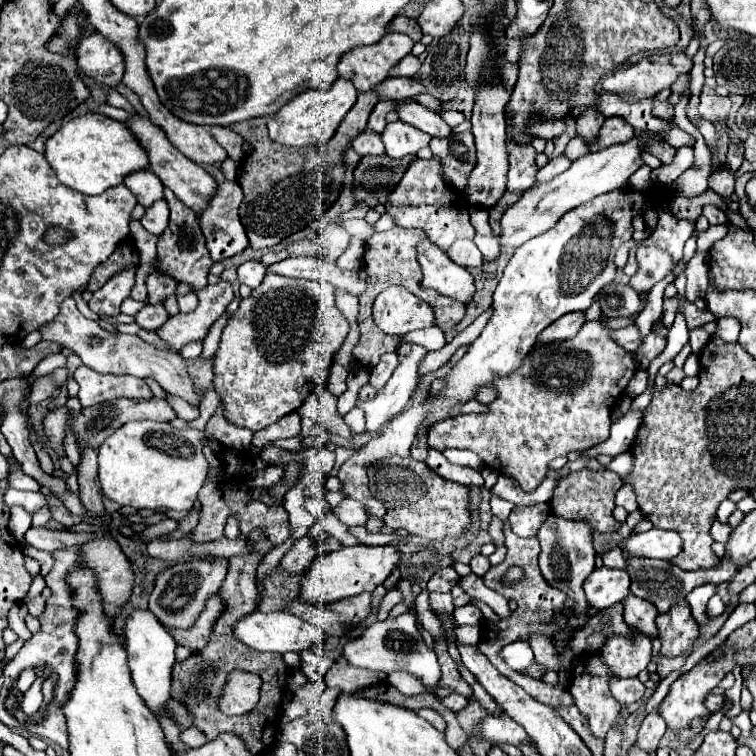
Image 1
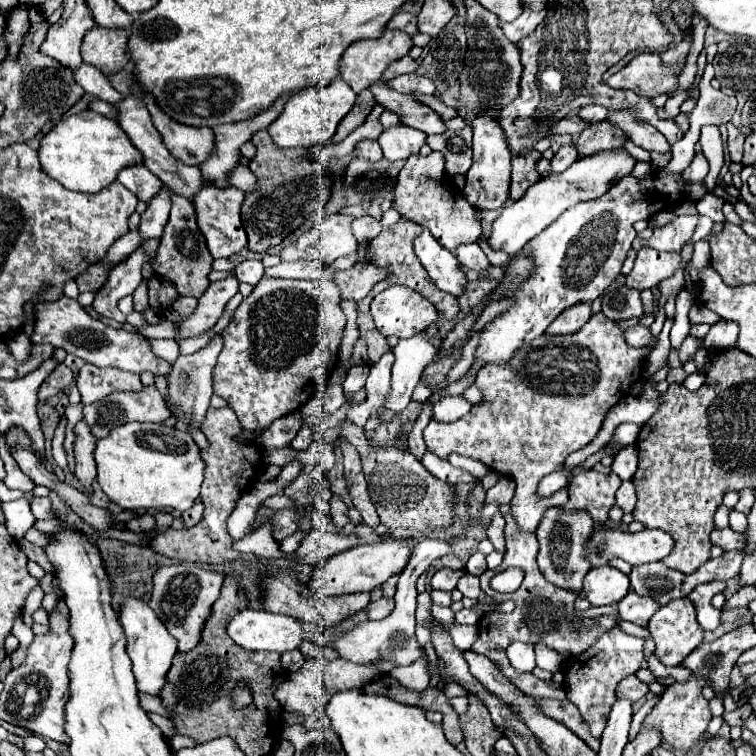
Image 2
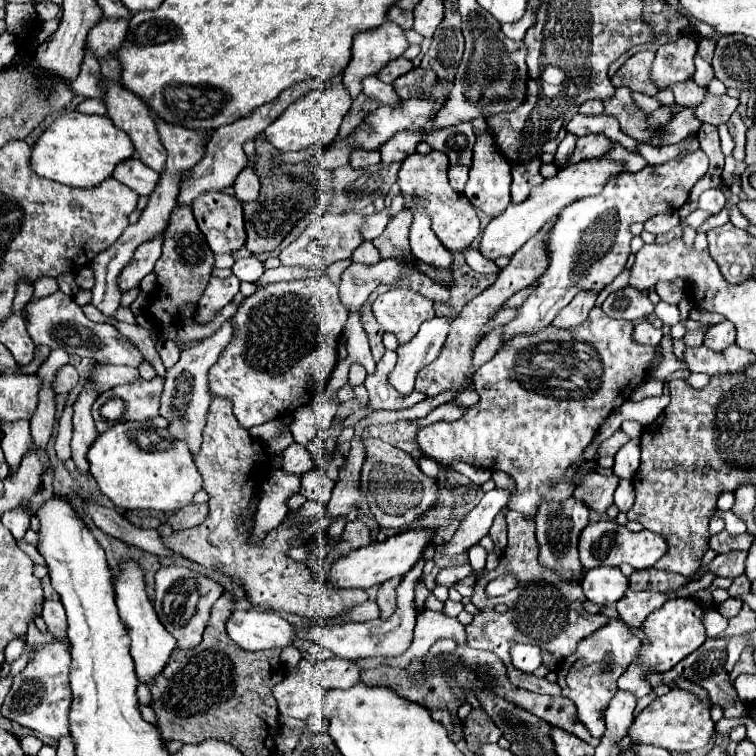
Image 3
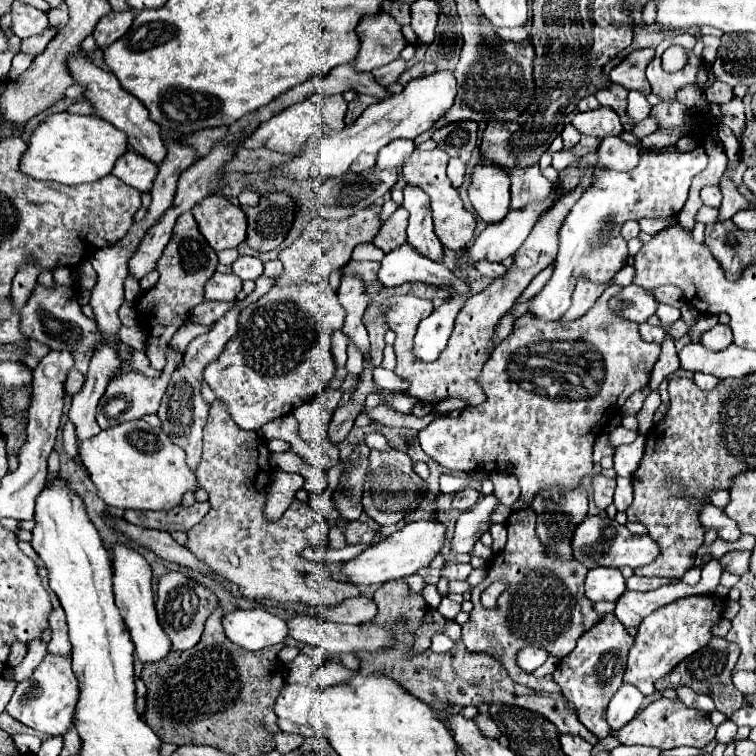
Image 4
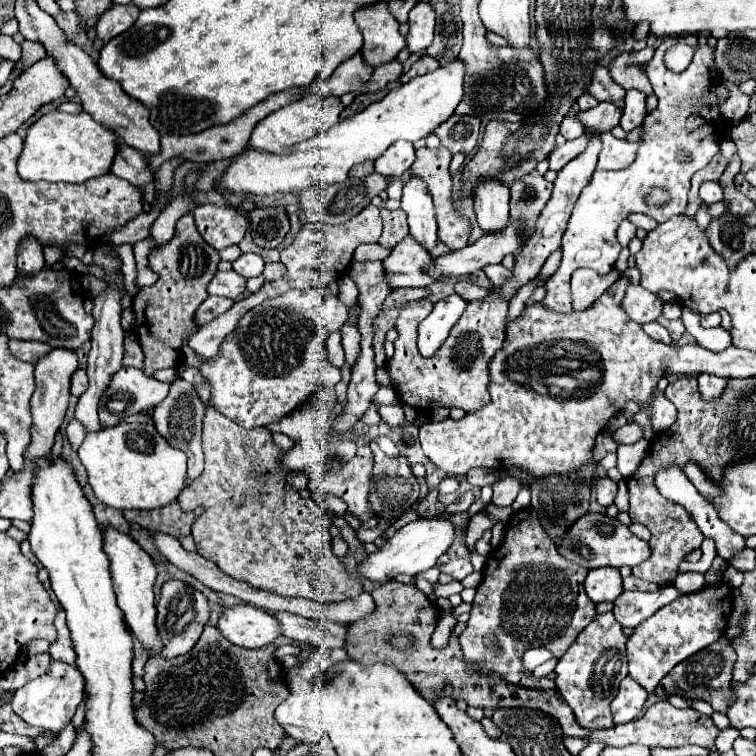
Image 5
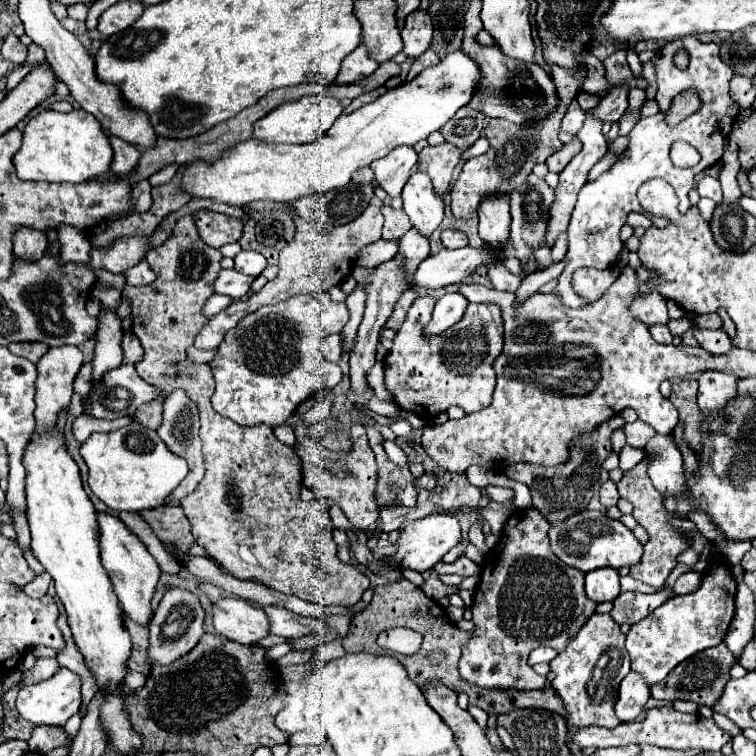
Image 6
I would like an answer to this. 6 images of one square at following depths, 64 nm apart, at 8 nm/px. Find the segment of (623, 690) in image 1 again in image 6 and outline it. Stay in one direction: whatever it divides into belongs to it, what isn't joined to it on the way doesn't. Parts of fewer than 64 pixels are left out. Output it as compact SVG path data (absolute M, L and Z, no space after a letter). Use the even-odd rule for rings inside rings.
M712 550L710 566L696 592L668 598L644 620L630 626L630 632L626 634L626 650L632 660L632 670L640 672L648 684L656 684L686 658L720 644L734 620L734 594L736 580L732 568L724 556L720 556L720 552Z

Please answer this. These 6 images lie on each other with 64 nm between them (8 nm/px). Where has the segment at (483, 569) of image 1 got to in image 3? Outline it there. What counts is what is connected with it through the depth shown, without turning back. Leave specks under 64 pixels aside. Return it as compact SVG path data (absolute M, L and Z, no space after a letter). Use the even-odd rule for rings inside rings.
M476 544L476 546L472 546L472 548L468 550L468 556L470 556L472 570L474 570L474 572L480 572L480 570L484 568L484 564L486 564L486 556L488 556L488 552L486 552L480 544Z

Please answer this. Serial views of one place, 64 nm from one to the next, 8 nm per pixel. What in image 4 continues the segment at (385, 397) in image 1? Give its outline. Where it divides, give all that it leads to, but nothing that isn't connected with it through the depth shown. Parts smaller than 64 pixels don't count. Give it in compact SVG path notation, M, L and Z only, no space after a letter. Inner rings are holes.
M450 296L440 308L436 308L430 316L426 316L420 322L412 350L420 360L432 362L440 356L462 306L464 306L462 296ZM381 366L373 368L373 378L380 388L386 388L386 390L392 390L392 392L404 392L408 388L408 382L404 382L393 371Z

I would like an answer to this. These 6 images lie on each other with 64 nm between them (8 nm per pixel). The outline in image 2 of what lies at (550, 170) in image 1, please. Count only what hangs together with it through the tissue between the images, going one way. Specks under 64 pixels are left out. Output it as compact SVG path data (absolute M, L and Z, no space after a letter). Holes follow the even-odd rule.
M572 142L564 144L552 158L552 172L564 172L576 158L578 158L578 152L576 152L574 144Z

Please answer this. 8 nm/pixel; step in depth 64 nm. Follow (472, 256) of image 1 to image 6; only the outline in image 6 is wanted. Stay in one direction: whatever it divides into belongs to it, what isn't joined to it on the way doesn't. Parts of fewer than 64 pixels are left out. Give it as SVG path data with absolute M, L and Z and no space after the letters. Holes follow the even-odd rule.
M502 264L488 266L488 276L490 276L490 280L492 280L492 284L494 284L496 290L504 290L504 292L512 292L512 294L516 294L516 290L520 288L520 282L522 282L518 276L514 276Z

